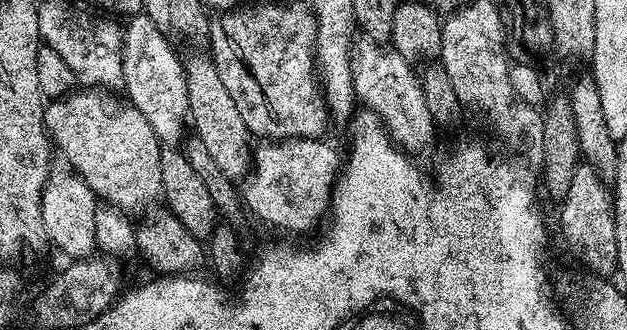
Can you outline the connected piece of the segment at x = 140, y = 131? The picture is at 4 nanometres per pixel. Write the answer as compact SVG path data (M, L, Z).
M75 90L60 100L50 100L42 109L42 121L53 147L62 151L61 159L84 178L84 182L94 191L95 196L107 205L133 214L141 208L149 209L155 203L153 200L162 196L160 154L163 145L156 130L148 126L148 118L144 118L144 114L140 114L134 104L122 98L117 100L114 96L117 95L103 94L98 90Z

